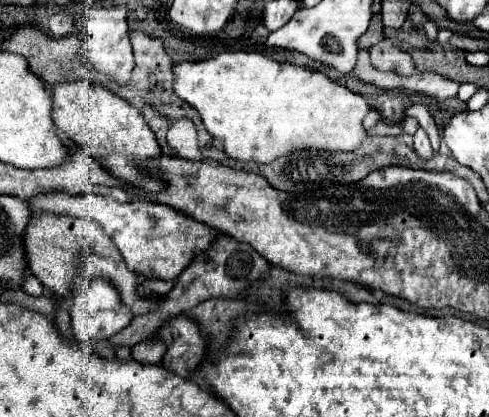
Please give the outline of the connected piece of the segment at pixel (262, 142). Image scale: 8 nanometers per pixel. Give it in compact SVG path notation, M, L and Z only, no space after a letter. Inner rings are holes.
M225 51L203 61L175 63L173 91L181 101L197 109L205 129L215 139L223 141L225 153L235 161L271 163L277 157L309 147L327 151L353 151L367 135L361 121L371 111L365 97L349 91L343 85L337 85L325 73L309 71L291 63L277 63L271 57L253 51Z

